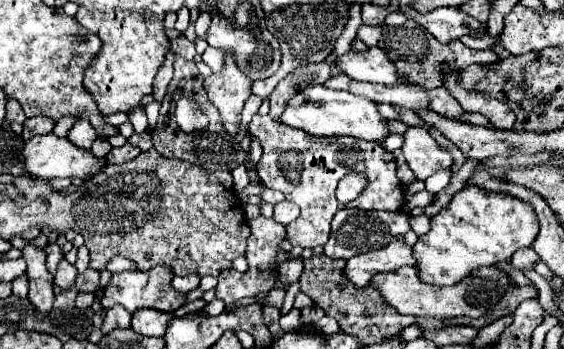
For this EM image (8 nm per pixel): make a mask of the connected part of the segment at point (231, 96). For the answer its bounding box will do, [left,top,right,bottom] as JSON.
[205,57,251,137]

